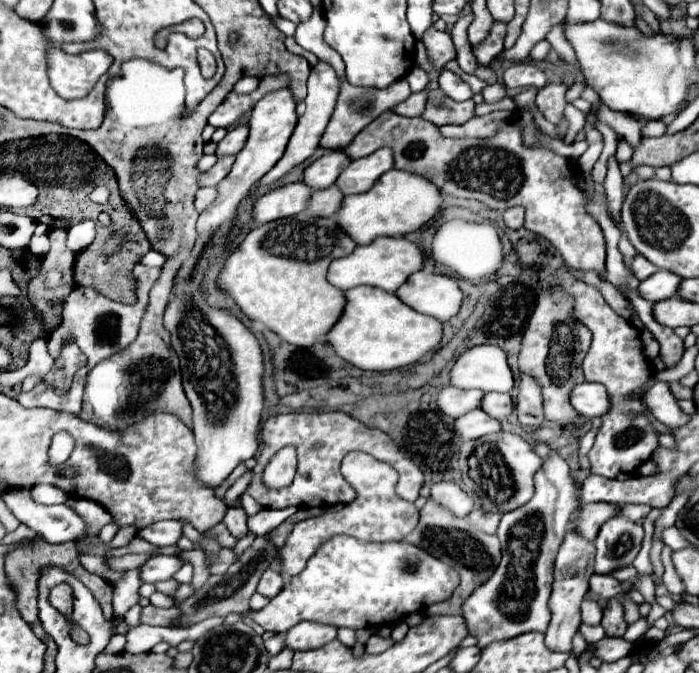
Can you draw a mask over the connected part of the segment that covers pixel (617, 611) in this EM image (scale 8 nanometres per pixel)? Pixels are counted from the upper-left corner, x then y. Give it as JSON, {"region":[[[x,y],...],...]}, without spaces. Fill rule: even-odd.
{"region":[[[616,599],[608,601],[608,607],[606,607],[604,617],[602,617],[602,627],[606,629],[606,635],[610,635],[610,637],[624,635],[628,625],[624,621],[624,609],[622,609],[620,601],[616,601]]]}

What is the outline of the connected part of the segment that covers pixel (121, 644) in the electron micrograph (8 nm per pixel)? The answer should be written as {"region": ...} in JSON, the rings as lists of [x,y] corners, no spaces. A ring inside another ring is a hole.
{"region":[[[115,634],[111,637],[108,645],[105,648],[105,652],[109,654],[117,654],[124,651],[126,639],[124,635]]]}

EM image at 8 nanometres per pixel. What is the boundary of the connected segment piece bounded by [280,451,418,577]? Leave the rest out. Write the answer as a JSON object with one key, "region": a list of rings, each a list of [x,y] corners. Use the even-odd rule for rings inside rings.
{"region":[[[352,451],[342,461],[342,475],[354,487],[356,499],[344,505],[344,509],[340,511],[326,511],[320,517],[298,521],[286,545],[280,549],[282,555],[280,575],[284,577],[298,575],[306,567],[306,561],[318,551],[318,547],[324,545],[334,535],[356,537],[358,541],[364,543],[402,541],[418,525],[418,509],[414,507],[414,503],[408,503],[396,495],[398,473],[390,465],[370,457],[368,453]]]}

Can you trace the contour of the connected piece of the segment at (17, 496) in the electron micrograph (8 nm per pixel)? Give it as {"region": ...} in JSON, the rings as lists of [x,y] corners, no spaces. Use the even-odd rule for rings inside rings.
{"region":[[[14,489],[2,495],[4,503],[8,505],[8,509],[18,517],[20,523],[28,525],[30,529],[34,529],[38,535],[44,537],[44,541],[48,543],[66,543],[66,541],[76,541],[84,535],[84,521],[76,515],[76,511],[68,505],[38,505],[30,499],[30,491],[28,489]]]}

